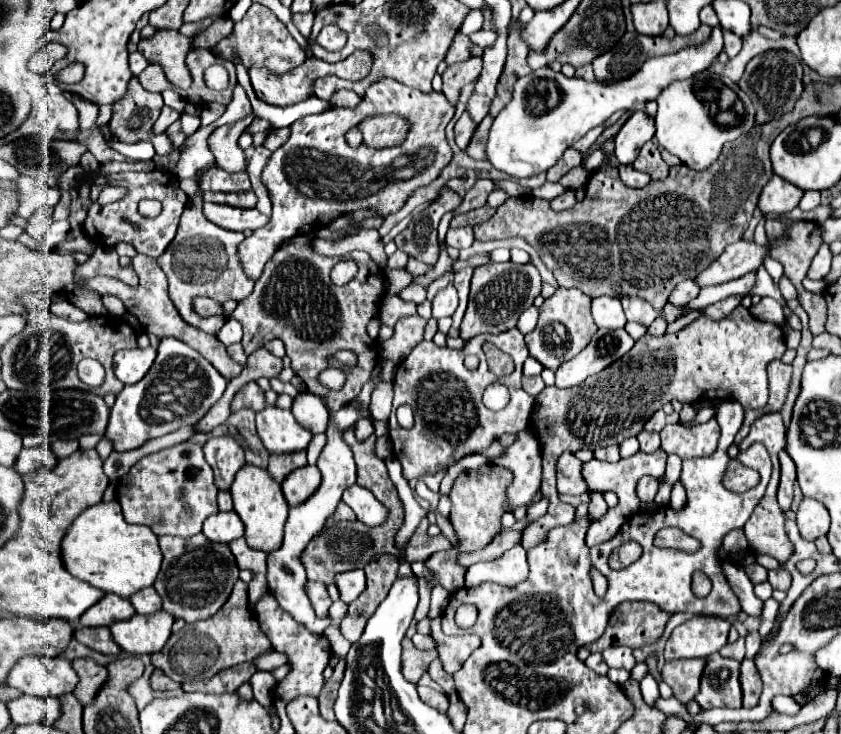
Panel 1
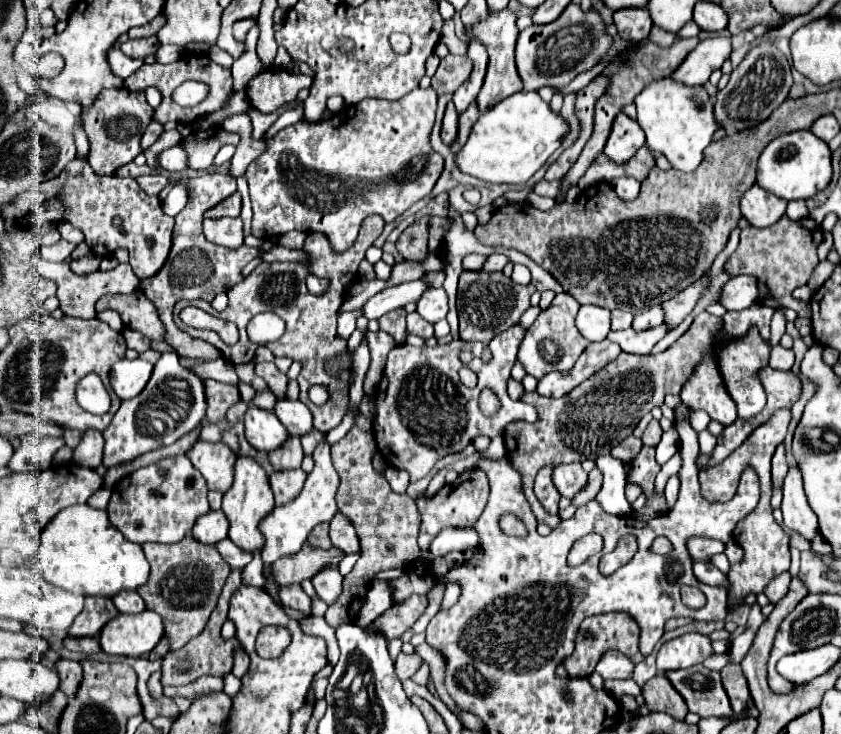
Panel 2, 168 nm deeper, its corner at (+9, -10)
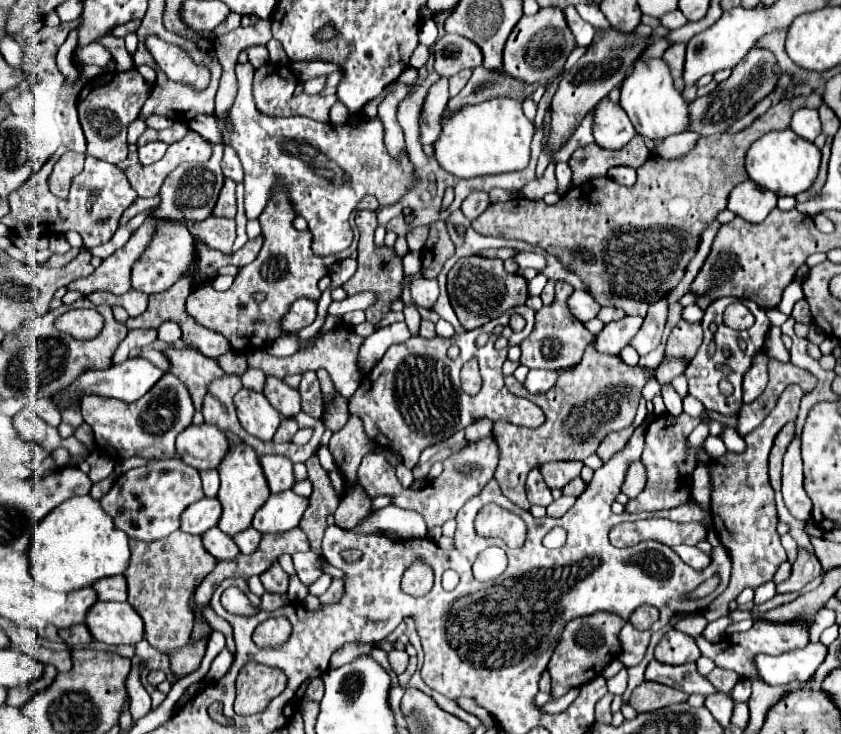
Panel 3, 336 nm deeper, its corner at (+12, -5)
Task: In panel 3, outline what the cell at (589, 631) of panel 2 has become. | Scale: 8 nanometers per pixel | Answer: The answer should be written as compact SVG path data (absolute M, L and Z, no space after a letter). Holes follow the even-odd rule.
M593 613L587 617L577 617L565 625L565 631L561 633L561 639L547 665L547 671L551 675L553 699L563 697L569 689L581 687L601 675L605 665L613 661L621 651L619 645L621 627L623 627L623 619L611 613Z

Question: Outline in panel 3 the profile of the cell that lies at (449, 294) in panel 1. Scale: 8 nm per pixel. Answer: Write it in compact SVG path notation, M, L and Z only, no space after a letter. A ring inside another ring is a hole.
M413 279L409 285L411 297L419 307L427 307L431 309L431 305L437 301L439 295L439 287L437 287L437 279Z

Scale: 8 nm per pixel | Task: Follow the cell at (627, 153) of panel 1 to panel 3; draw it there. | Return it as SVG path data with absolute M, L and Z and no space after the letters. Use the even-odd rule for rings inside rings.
M601 99L595 105L593 137L599 147L621 149L631 141L633 135L635 135L635 129L627 113L621 109L621 105L613 103L611 99Z

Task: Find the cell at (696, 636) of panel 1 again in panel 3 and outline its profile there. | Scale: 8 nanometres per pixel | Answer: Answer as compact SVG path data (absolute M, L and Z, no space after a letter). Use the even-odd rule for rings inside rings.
M669 629L659 645L655 647L655 659L667 665L683 665L683 663L693 663L699 659L699 649L693 637Z

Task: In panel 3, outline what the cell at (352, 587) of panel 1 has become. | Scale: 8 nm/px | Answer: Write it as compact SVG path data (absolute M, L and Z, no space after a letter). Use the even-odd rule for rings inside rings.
M305 551L305 553L295 553L291 557L293 557L295 573L301 579L301 583L309 585L309 583L313 583L321 575L321 569L317 567L321 563L321 557L319 555L315 555L311 551Z

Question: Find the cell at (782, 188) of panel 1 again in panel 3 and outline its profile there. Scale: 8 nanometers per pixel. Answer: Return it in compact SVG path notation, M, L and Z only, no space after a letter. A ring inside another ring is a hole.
M753 181L739 183L727 199L727 209L731 209L737 217L749 223L761 223L771 209L777 205L777 195L773 191L765 191Z

